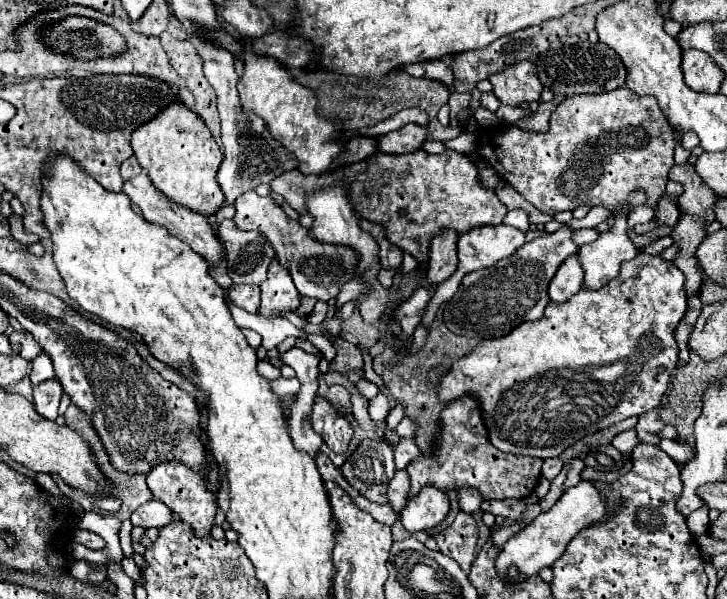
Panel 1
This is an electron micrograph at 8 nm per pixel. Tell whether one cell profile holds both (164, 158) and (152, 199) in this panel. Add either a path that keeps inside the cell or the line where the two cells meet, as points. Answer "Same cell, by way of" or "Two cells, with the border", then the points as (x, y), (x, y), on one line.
Two cells, with the border (143, 171), (149, 174), (153, 185), (162, 194), (168, 195), (173, 201), (180, 203), (183, 207), (199, 212), (207, 218)

